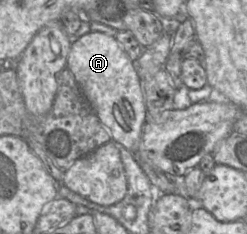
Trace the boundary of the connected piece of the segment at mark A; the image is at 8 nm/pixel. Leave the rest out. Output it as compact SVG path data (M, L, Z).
M89 32L71 43L66 68L74 76L100 122L109 131L112 141L122 144L136 156L151 184L163 193L175 193L172 179L145 158L137 156L143 126L147 121L147 110L134 62L115 37L101 32Z

